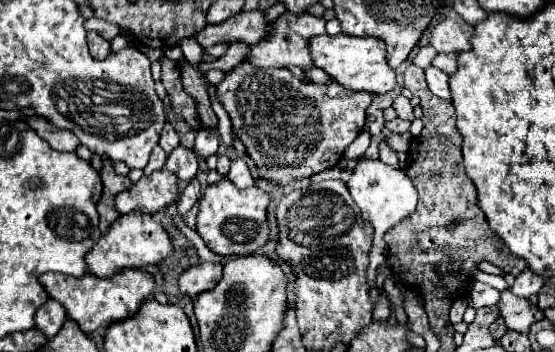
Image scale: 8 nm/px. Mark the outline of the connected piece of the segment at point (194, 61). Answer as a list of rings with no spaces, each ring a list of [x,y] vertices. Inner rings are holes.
[[[191,37],[191,39],[183,39],[183,41],[179,43],[179,47],[181,47],[185,59],[187,59],[193,67],[199,67],[199,63],[201,63],[201,51],[203,51],[203,49],[195,43],[195,39],[193,39],[193,37]]]

